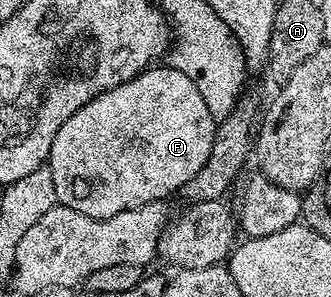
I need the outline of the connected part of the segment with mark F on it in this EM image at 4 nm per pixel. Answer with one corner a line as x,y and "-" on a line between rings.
167,65
149,66
148,70
143,71
138,77
134,77
114,89
106,89
106,93
94,97
94,101
82,105
82,109
78,109
78,113
74,113
74,117
70,117
70,121
66,121
66,125
62,125
62,129
58,129
58,133
54,133
54,145
50,145
46,165
50,169
50,173
54,173
54,193
57,204
70,209
78,209
78,213
86,213
86,217
109,219
118,213
136,211
142,205
167,200
169,198
167,195
172,195
175,191
177,194
186,185
186,181
190,181
190,177
194,177
194,173
198,173
198,169
202,169
202,165
206,165
206,157
210,157
210,149
214,149
217,122
210,113
206,101
202,101
202,93
198,93
198,85
194,85
194,81
190,81
190,77
186,77
186,73

